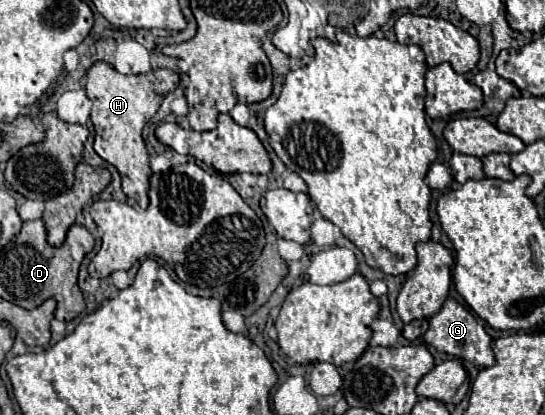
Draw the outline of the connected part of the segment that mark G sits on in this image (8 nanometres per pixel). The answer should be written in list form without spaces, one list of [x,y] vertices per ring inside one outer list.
[[[446,299],[442,309],[428,319],[428,331],[424,333],[424,343],[436,347],[442,353],[454,355],[458,359],[470,361],[478,367],[492,367],[494,365],[494,353],[492,353],[491,337],[486,333],[483,323],[474,317],[466,307],[462,307],[458,301],[454,299]]]

